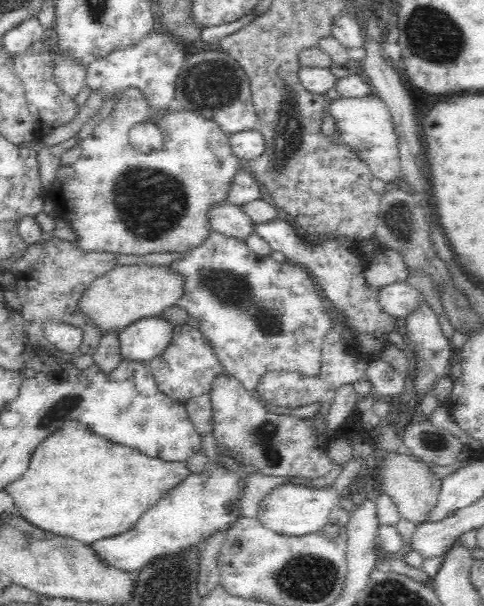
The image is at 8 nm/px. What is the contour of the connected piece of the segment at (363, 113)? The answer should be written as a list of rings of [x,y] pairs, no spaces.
[[[378,96],[341,97],[327,105],[327,111],[338,119],[340,139],[358,151],[362,160],[368,163],[373,177],[391,183],[401,176],[398,135],[389,108]]]

